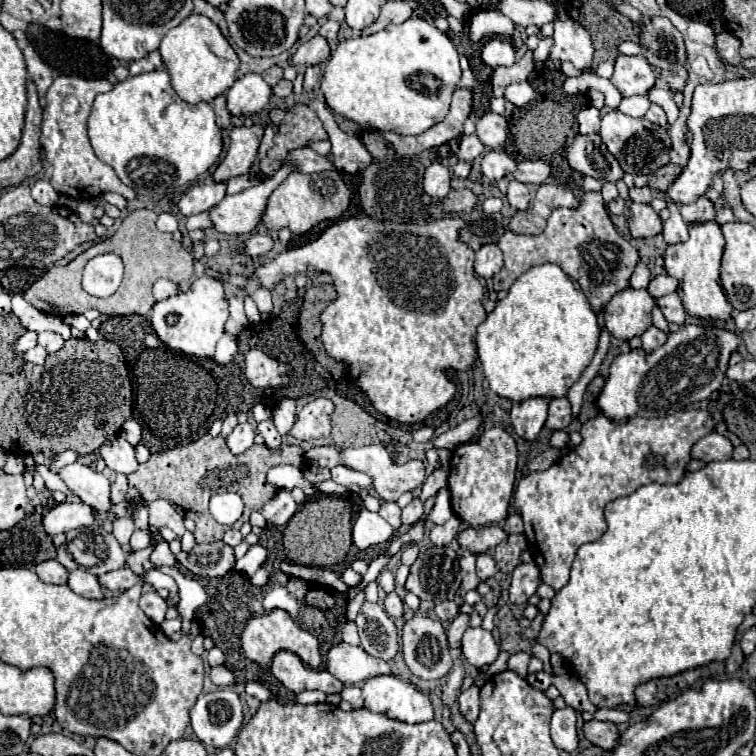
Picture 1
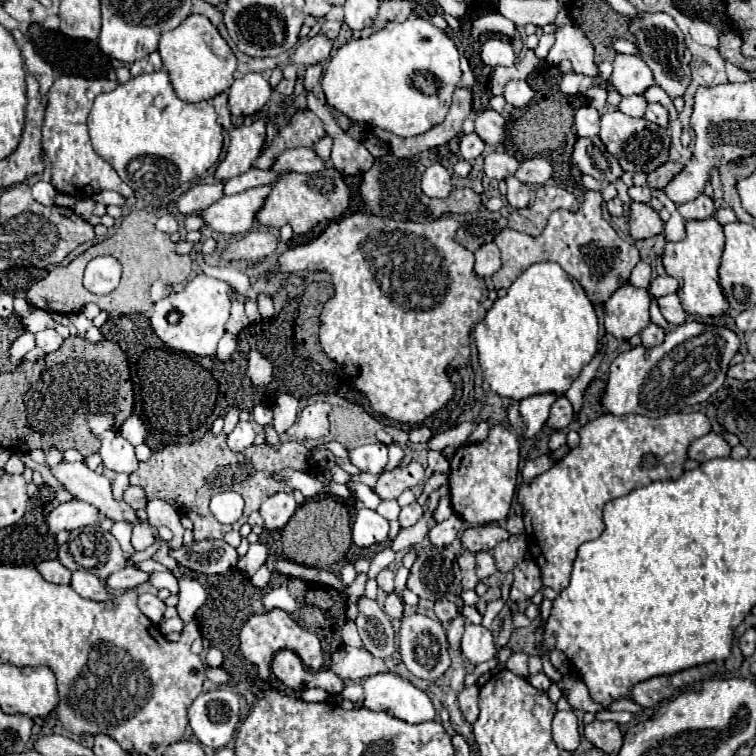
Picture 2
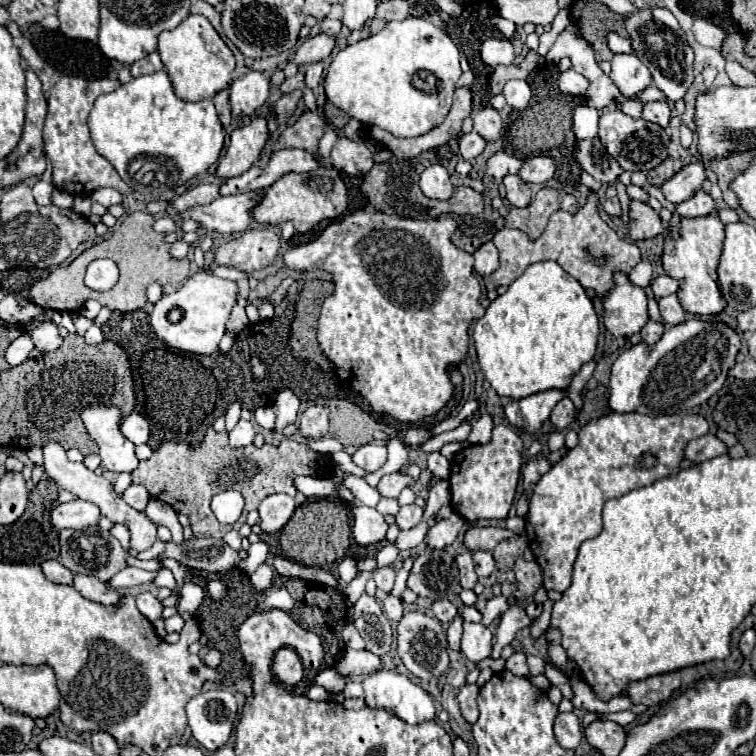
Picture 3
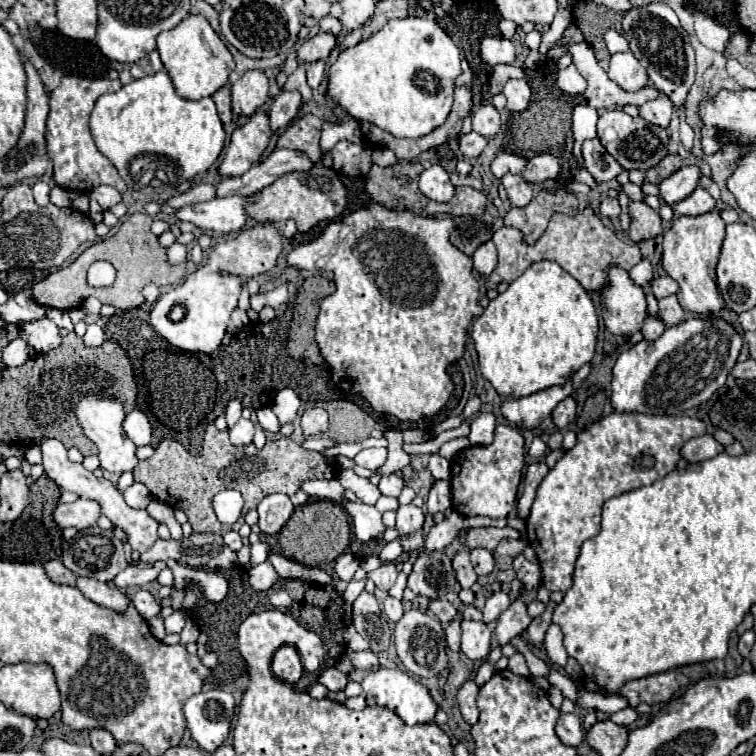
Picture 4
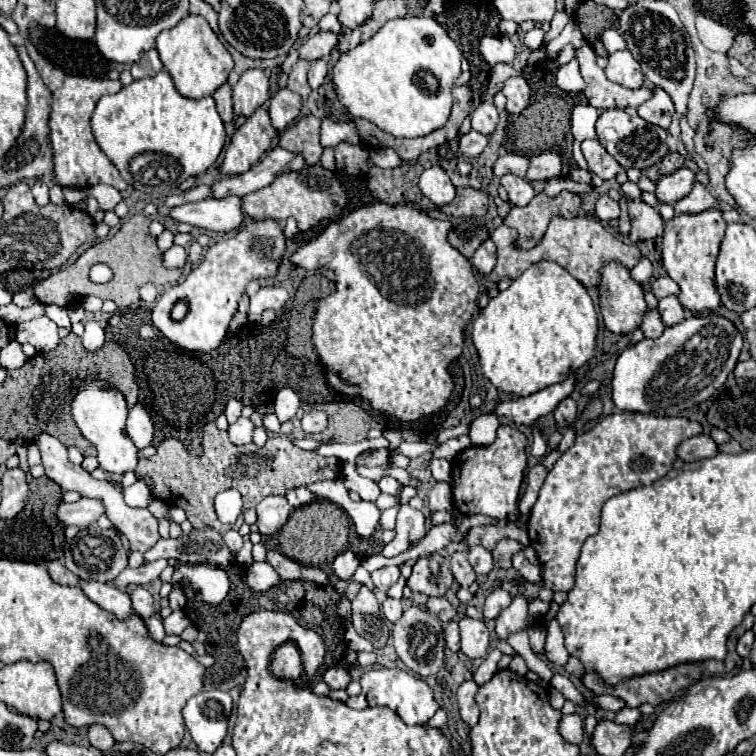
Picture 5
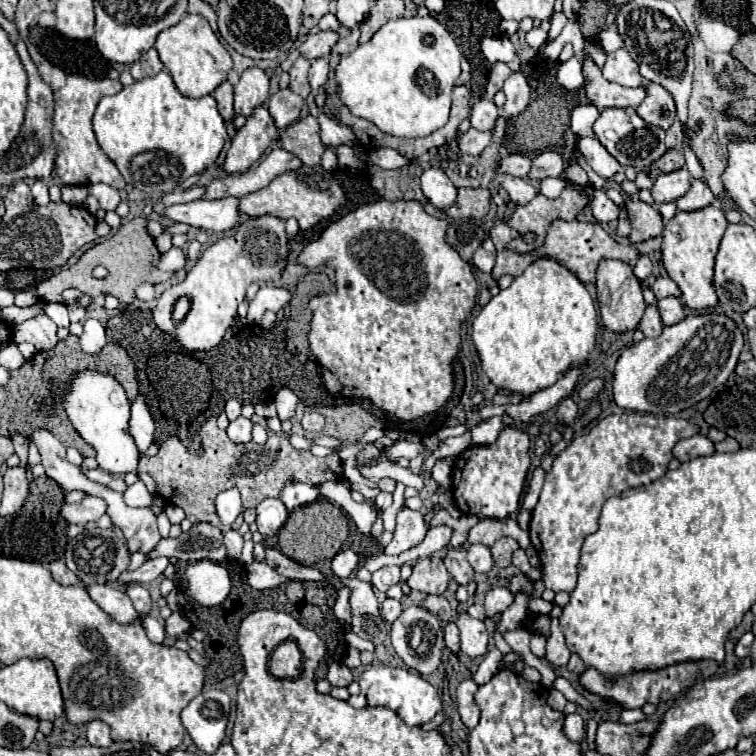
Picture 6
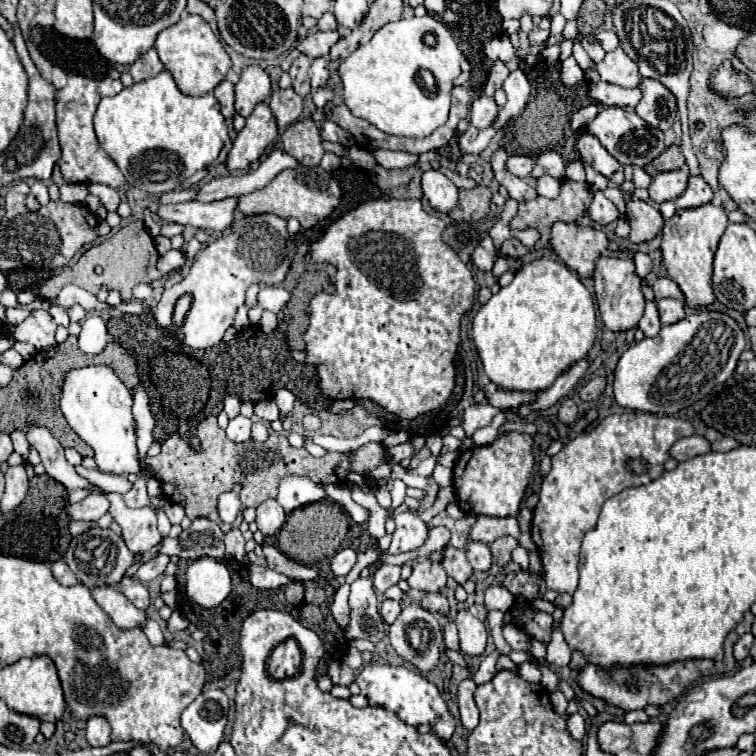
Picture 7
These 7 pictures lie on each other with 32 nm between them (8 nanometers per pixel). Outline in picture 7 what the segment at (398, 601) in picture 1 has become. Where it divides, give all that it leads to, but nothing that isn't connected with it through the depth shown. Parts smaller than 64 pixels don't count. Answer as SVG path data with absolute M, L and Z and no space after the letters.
M384 600L384 602L380 604L380 614L382 614L384 622L388 622L388 624L392 624L392 622L398 618L400 612L402 612L402 606L400 606L400 602L396 602L396 600Z

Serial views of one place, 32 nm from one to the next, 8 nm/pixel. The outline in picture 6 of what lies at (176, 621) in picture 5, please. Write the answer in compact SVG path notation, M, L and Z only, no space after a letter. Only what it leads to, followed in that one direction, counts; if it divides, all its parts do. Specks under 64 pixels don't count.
M174 611L165 620L165 631L169 636L178 636L185 633L191 626L191 623L181 611Z

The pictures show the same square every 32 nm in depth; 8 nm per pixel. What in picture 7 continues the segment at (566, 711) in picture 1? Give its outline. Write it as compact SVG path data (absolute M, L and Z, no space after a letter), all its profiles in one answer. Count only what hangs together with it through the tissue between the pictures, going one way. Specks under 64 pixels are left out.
M576 712L572 716L568 716L566 720L566 728L568 728L568 734L574 738L574 740L582 740L586 736L586 724L584 724L584 718Z

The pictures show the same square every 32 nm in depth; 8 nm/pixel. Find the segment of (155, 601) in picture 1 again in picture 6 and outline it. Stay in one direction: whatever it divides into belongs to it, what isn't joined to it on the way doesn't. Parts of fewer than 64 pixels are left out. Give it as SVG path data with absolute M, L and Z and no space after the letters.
M130 584L126 586L126 594L130 596L136 612L140 616L148 616L150 614L150 608L152 608L152 598L148 594L148 590L142 586L142 584Z

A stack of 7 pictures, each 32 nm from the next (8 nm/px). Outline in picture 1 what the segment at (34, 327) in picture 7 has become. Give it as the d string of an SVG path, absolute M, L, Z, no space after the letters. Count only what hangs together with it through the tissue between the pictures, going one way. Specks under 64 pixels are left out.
M42 332L38 336L38 344L44 346L52 354L52 352L58 352L64 346L64 338L60 334L56 334L56 332Z

